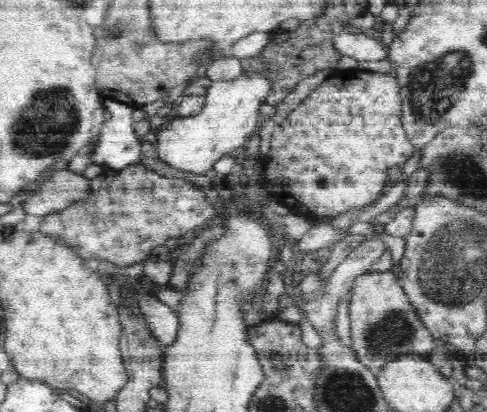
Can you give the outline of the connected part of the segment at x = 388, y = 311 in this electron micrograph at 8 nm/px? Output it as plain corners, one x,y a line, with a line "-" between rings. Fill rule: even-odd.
390,270
357,275
349,298
351,346
361,364
377,374
389,361
403,354
424,356
439,343
415,316
414,306
400,286
399,275

